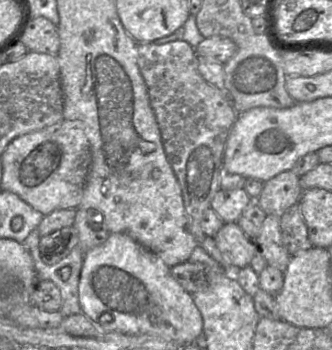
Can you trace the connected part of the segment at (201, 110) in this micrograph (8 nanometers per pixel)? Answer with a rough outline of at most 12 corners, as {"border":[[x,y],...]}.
{"border":[[184,40],[137,64],[181,187],[188,230],[221,188],[238,114]]}

